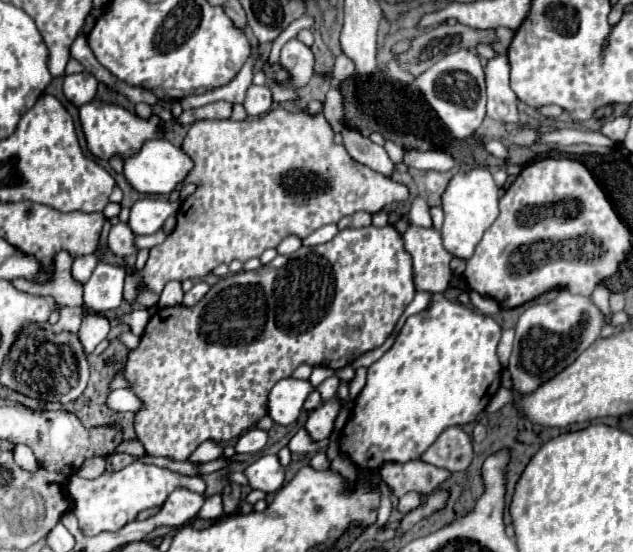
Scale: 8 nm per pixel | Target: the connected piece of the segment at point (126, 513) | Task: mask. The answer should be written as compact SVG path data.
M134 462L124 468L124 472L104 472L94 480L80 478L74 473L68 478L66 490L74 500L74 516L78 518L80 530L84 536L96 536L100 532L118 532L128 522L136 520L142 510L160 508L168 494L176 488L188 488L192 492L204 494L204 480L198 476L186 476L180 472L172 472L168 468L150 466L142 462Z

